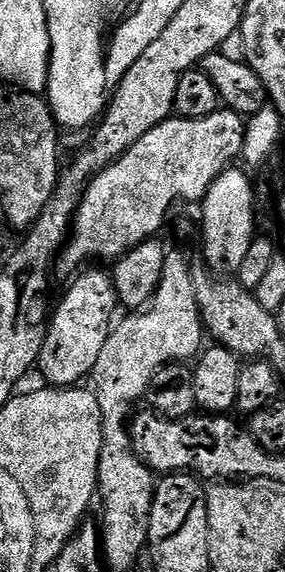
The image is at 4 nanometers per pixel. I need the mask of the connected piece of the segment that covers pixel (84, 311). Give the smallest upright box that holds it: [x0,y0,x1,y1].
[37,270,119,388]

